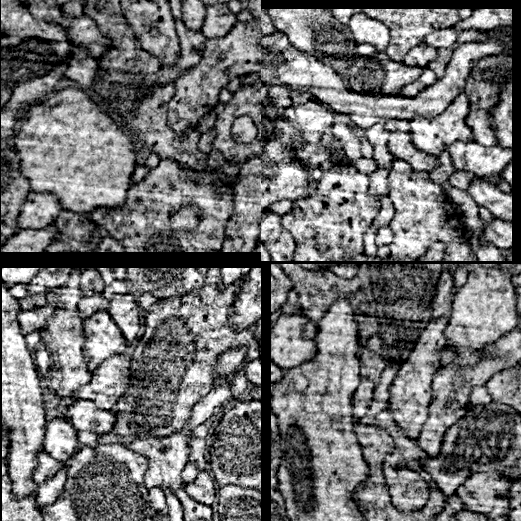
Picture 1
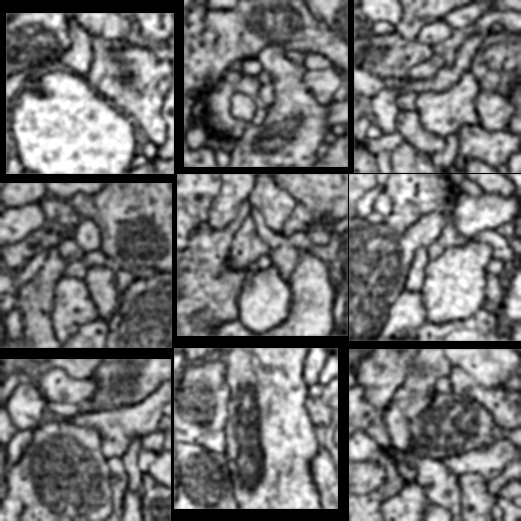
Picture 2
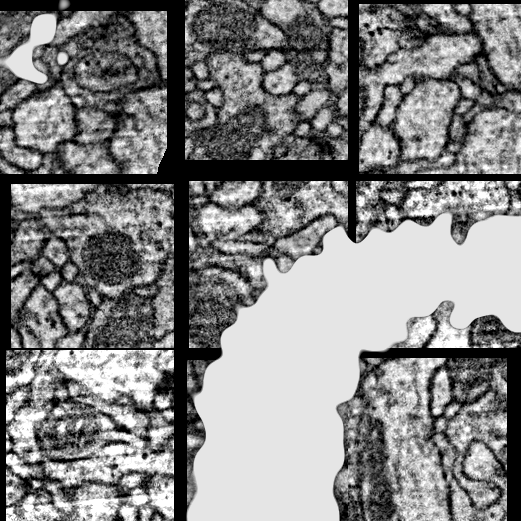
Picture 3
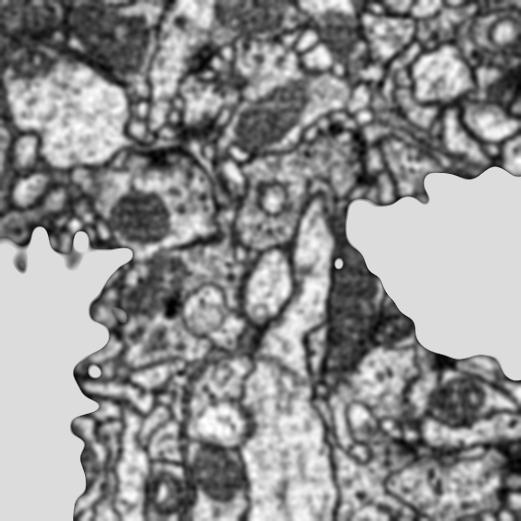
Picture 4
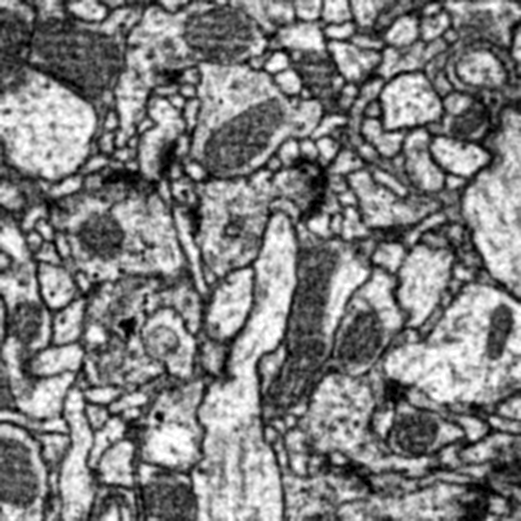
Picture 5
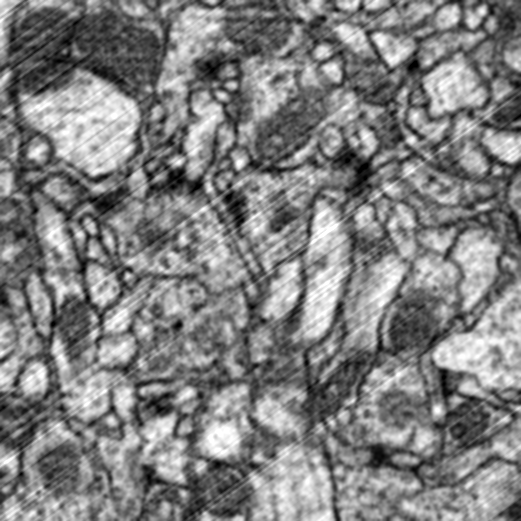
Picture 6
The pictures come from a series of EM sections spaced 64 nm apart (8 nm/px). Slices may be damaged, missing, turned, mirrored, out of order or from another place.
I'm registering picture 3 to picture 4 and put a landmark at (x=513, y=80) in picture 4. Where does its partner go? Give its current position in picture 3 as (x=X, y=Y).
(x=120, y=119)

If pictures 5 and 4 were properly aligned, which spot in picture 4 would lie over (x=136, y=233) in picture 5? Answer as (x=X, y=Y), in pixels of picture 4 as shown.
(x=176, y=212)

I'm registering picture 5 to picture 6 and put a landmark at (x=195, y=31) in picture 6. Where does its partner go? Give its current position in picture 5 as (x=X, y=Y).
(x=154, y=36)

